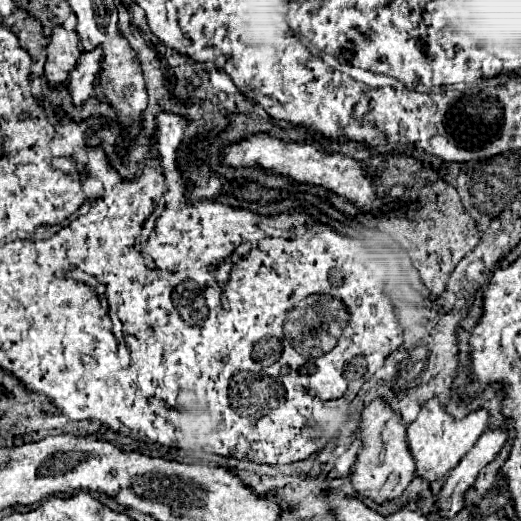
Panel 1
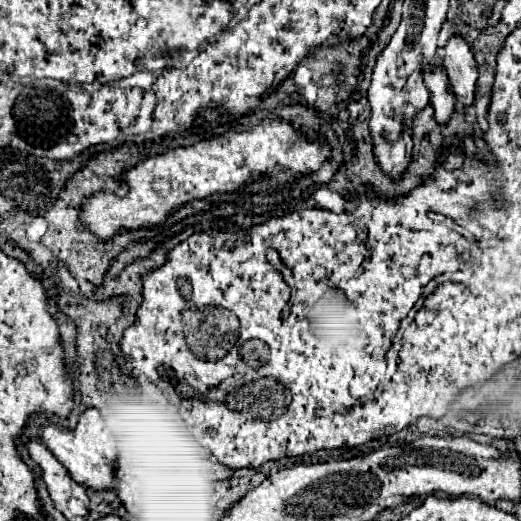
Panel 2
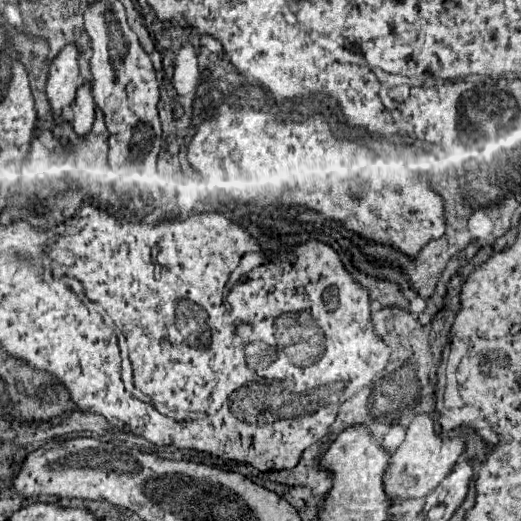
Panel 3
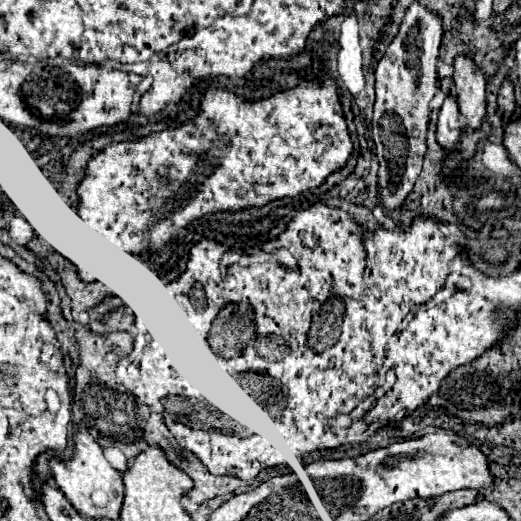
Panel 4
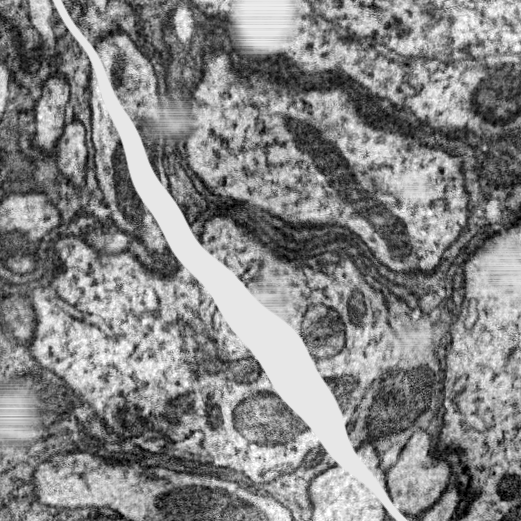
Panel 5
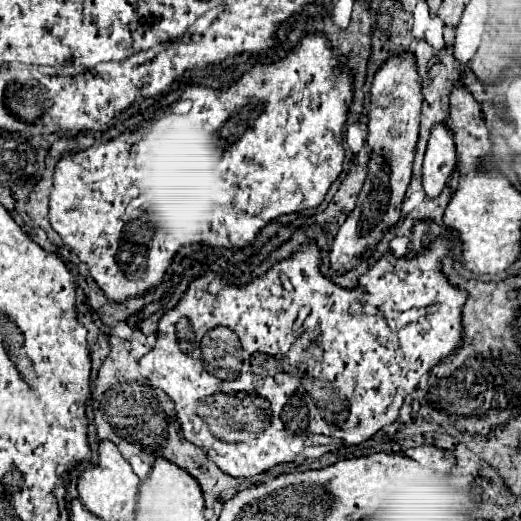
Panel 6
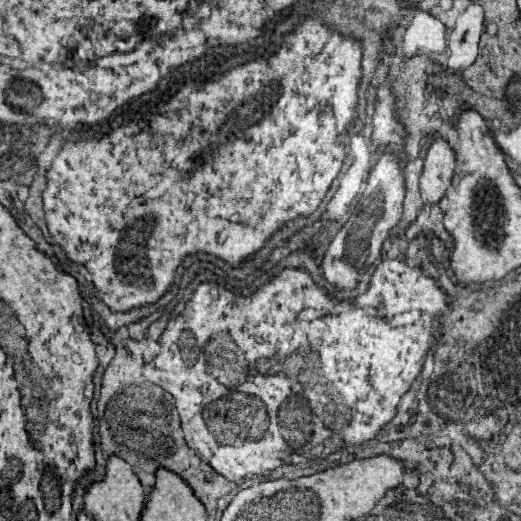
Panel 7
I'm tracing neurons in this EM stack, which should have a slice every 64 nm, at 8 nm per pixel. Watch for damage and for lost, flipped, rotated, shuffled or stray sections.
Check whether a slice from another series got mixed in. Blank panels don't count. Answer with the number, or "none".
none

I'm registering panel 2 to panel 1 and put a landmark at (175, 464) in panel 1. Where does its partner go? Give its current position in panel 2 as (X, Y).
(345, 464)

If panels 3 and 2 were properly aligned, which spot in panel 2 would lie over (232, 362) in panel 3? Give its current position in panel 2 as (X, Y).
(283, 361)

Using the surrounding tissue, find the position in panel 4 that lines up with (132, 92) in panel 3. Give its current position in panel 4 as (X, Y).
(401, 86)

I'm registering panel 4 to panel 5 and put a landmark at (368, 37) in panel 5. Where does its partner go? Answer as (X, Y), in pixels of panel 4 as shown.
(178, 34)

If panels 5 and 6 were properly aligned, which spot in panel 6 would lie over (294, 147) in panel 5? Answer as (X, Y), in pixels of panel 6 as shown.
(233, 152)

